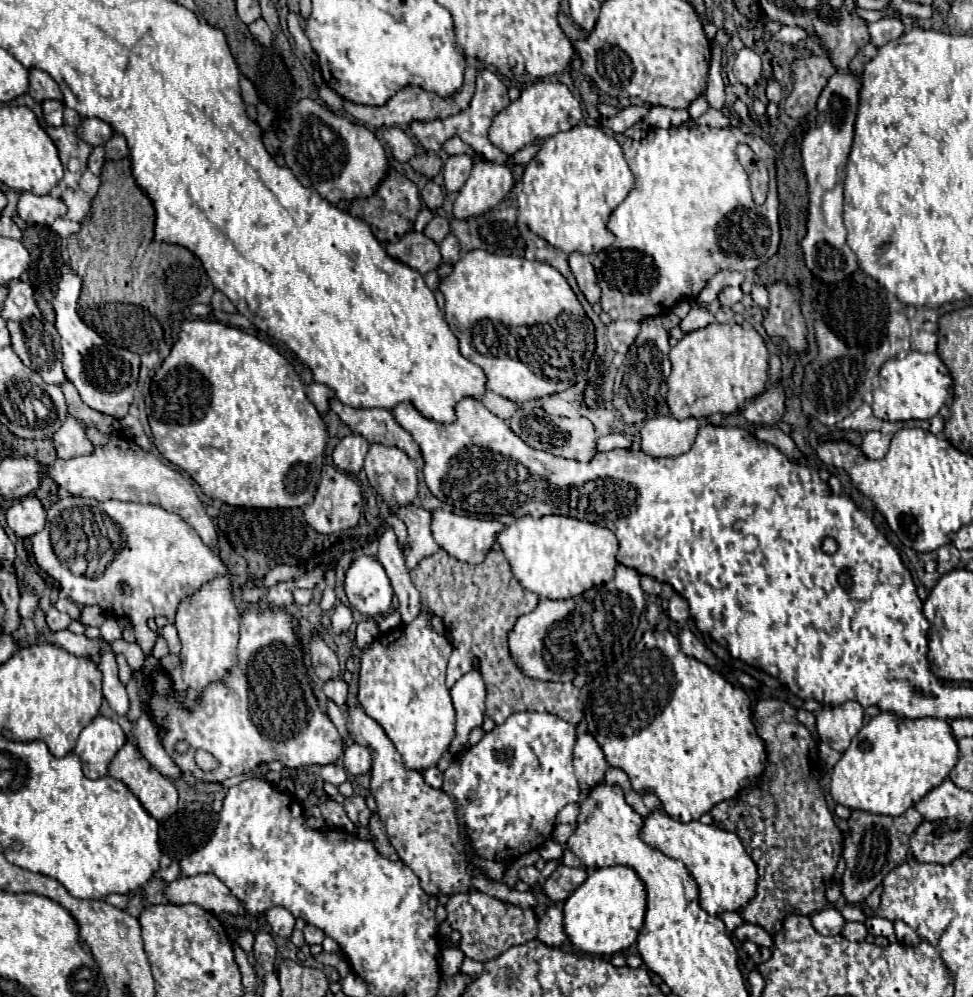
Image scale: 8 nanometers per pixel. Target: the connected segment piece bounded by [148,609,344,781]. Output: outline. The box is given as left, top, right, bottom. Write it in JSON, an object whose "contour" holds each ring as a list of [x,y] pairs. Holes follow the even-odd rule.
{"contour":[[[248,609],[242,615],[236,667],[222,683],[212,683],[202,691],[202,703],[196,703],[196,697],[198,691],[192,691],[186,693],[184,703],[178,703],[168,673],[152,675],[148,705],[160,727],[162,745],[180,769],[192,771],[198,779],[224,781],[268,761],[280,761],[292,769],[314,763],[328,765],[336,763],[344,751],[338,729],[328,715],[320,711],[310,689],[302,649],[296,639],[296,621],[286,611]],[[184,707],[192,711],[184,713]],[[184,739],[190,747],[180,755],[176,743]],[[198,749],[212,753],[220,761],[220,771],[206,773],[198,769],[194,761]]]}

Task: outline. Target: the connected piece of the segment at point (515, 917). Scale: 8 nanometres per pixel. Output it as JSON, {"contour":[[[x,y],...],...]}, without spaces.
{"contour":[[[476,889],[452,895],[446,903],[446,909],[452,929],[462,933],[460,949],[470,959],[490,961],[492,957],[498,957],[512,945],[522,945],[524,941],[536,939],[536,915],[532,909],[522,909],[512,903],[504,903]]]}

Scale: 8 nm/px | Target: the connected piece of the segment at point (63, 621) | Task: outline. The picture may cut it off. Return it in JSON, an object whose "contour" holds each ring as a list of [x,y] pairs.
{"contour":[[[50,607],[50,611],[46,613],[46,623],[48,623],[50,631],[62,631],[62,629],[68,629],[70,621],[72,621],[70,615],[58,611],[56,607]]]}

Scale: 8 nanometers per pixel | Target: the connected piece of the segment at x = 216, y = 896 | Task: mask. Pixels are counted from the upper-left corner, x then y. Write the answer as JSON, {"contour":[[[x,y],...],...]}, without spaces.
{"contour":[[[196,875],[196,877],[180,877],[168,883],[166,897],[174,905],[194,903],[206,911],[230,913],[230,915],[246,915],[244,905],[230,893],[230,889],[214,875]]]}

